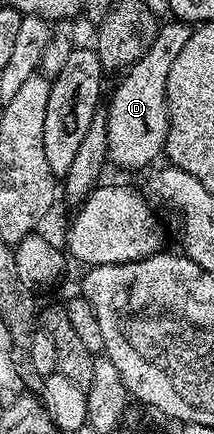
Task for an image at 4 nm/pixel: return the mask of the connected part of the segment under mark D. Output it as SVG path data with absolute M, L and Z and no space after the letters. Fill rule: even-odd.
M170 19L167 25L166 22L159 24L152 47L148 47L145 55L121 74L122 82L115 87L110 106L104 109L108 135L106 155L111 166L142 169L145 165L153 166L153 161L163 156L167 127L170 126L170 116L166 110L168 71L172 71L172 63L176 55L180 55L180 47L188 43L191 32L191 26L185 21Z

